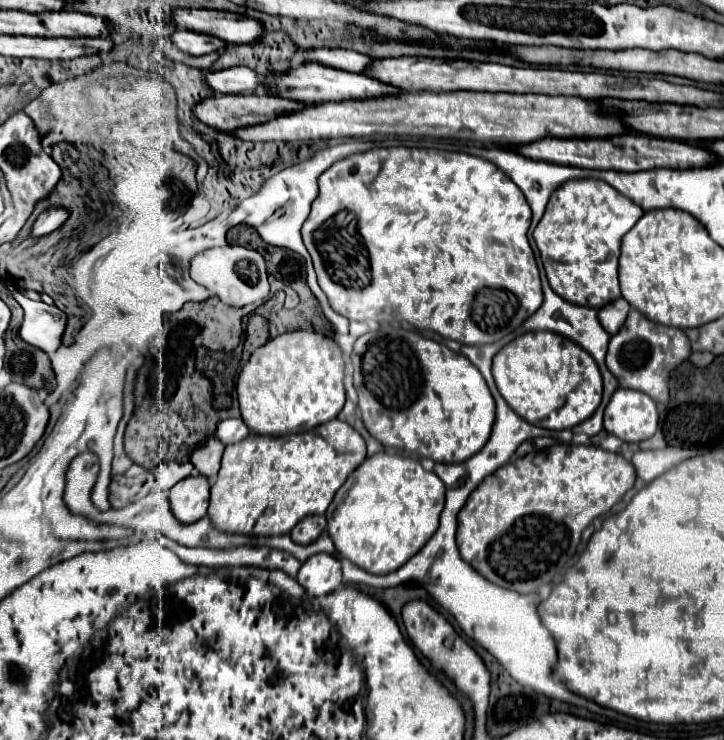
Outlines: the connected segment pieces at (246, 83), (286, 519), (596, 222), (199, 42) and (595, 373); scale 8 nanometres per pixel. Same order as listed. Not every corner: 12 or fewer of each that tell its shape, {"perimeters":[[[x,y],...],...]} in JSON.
{"perimeters":[[[250,68],[208,72],[218,94],[252,94],[264,80]],[[340,420],[226,446],[208,518],[288,534],[364,458]],[[600,180],[558,186],[534,230],[552,290],[620,296],[620,240],[644,210]],[[176,30],[168,42],[192,56],[224,46],[220,38]],[[526,332],[492,362],[502,398],[566,430],[602,400],[594,358]]]}

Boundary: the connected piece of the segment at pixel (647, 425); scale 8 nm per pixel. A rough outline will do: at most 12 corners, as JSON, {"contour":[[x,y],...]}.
{"contour":[[618,388],[604,428],[638,444],[658,428],[656,402]]}

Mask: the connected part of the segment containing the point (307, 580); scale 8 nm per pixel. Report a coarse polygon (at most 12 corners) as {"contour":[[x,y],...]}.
{"contour":[[316,554],[296,580],[312,598],[342,584],[340,560]]}

